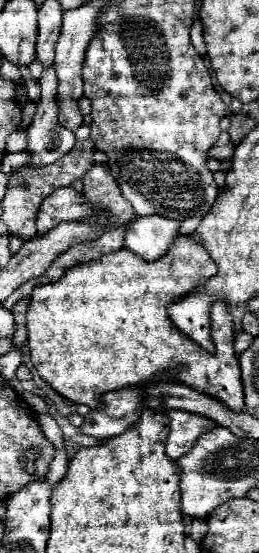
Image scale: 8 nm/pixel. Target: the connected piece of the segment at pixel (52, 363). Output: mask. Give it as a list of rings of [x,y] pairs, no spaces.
[[[179,233],[167,253],[153,263],[141,263],[141,257],[129,249],[117,249],[95,261],[71,265],[61,279],[33,289],[25,313],[33,367],[57,393],[93,409],[103,393],[149,381],[165,369],[185,365],[177,381],[221,399],[229,409],[241,411],[241,371],[233,349],[233,321],[225,303],[215,303],[211,309],[213,355],[181,335],[171,325],[165,309],[167,303],[209,279],[211,273],[215,273],[215,265],[195,233]]]

